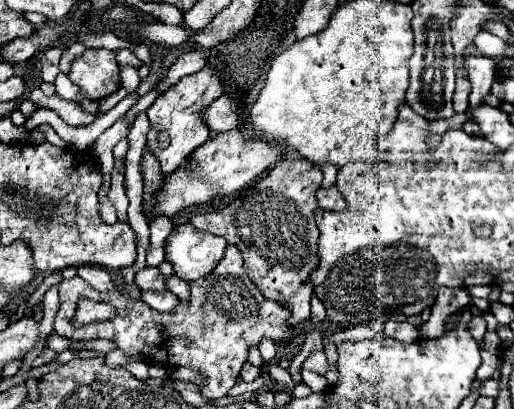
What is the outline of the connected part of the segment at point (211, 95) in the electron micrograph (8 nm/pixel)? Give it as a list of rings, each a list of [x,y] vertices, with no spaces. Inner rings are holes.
[[[206,64],[200,72],[184,76],[178,84],[170,86],[148,108],[148,112],[146,112],[150,118],[148,150],[152,150],[158,156],[162,170],[176,170],[180,166],[180,162],[184,162],[184,158],[188,154],[192,154],[192,150],[196,150],[210,138],[210,134],[208,134],[210,130],[204,122],[202,114],[222,94],[224,94],[224,86],[222,86],[222,78],[220,78],[218,70],[214,70]]]

